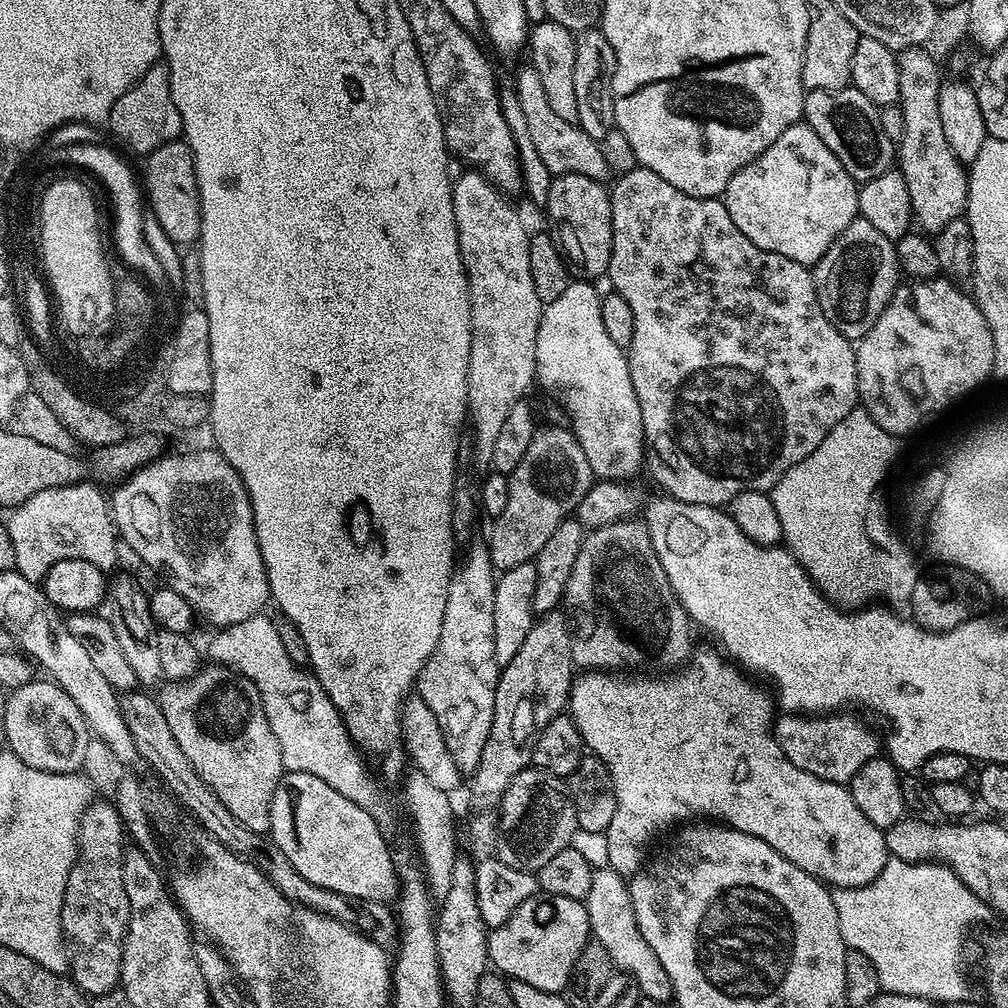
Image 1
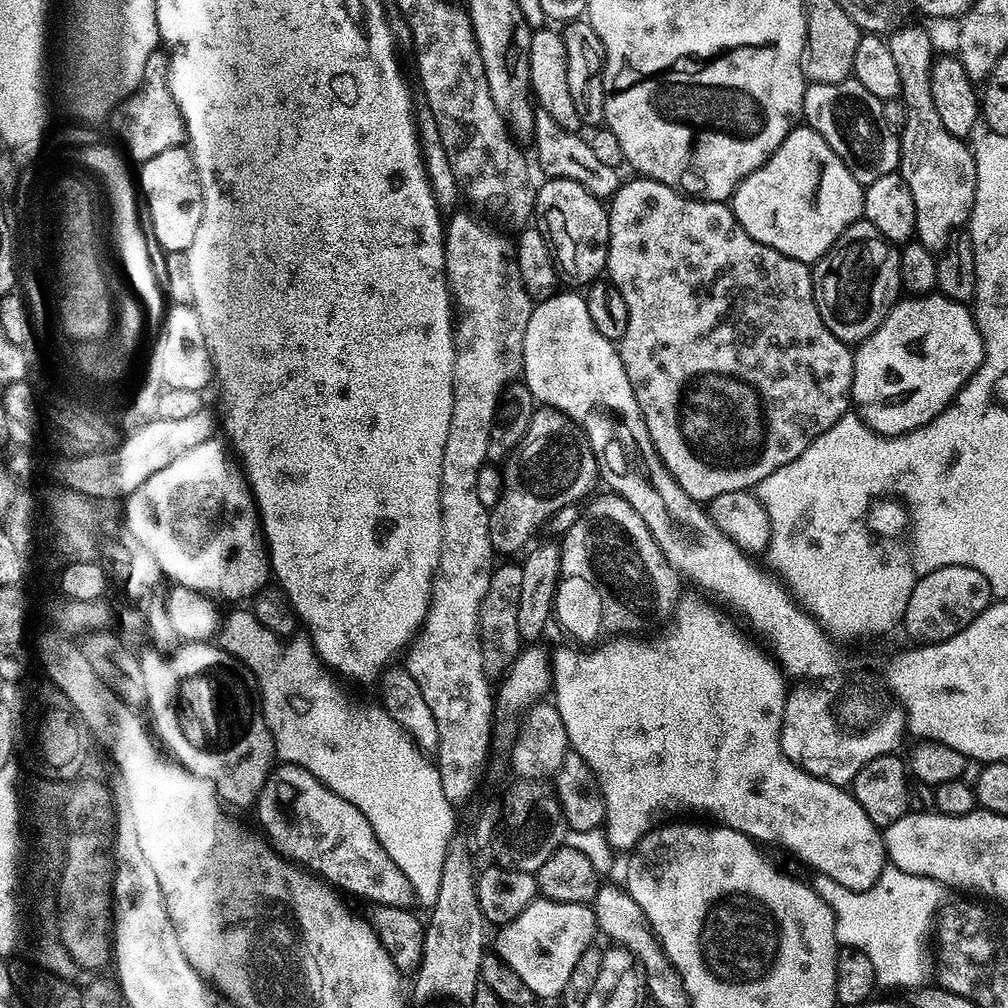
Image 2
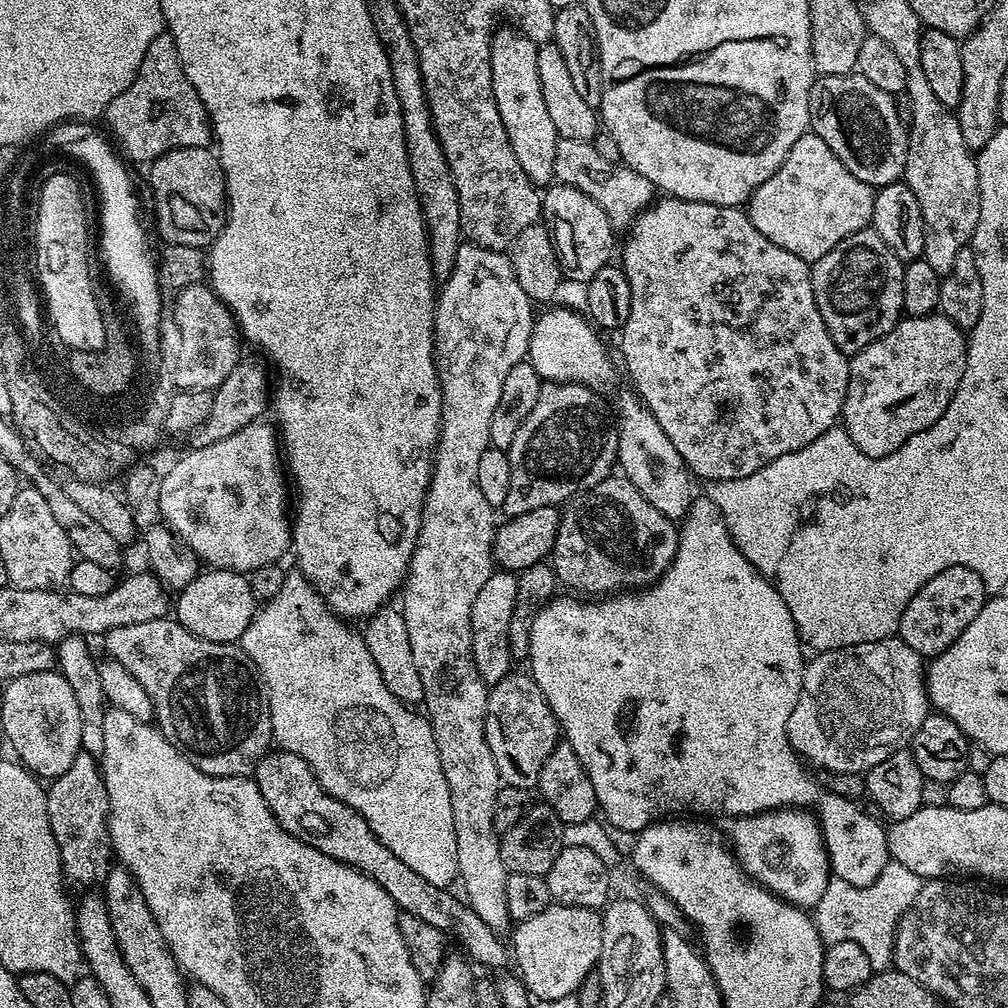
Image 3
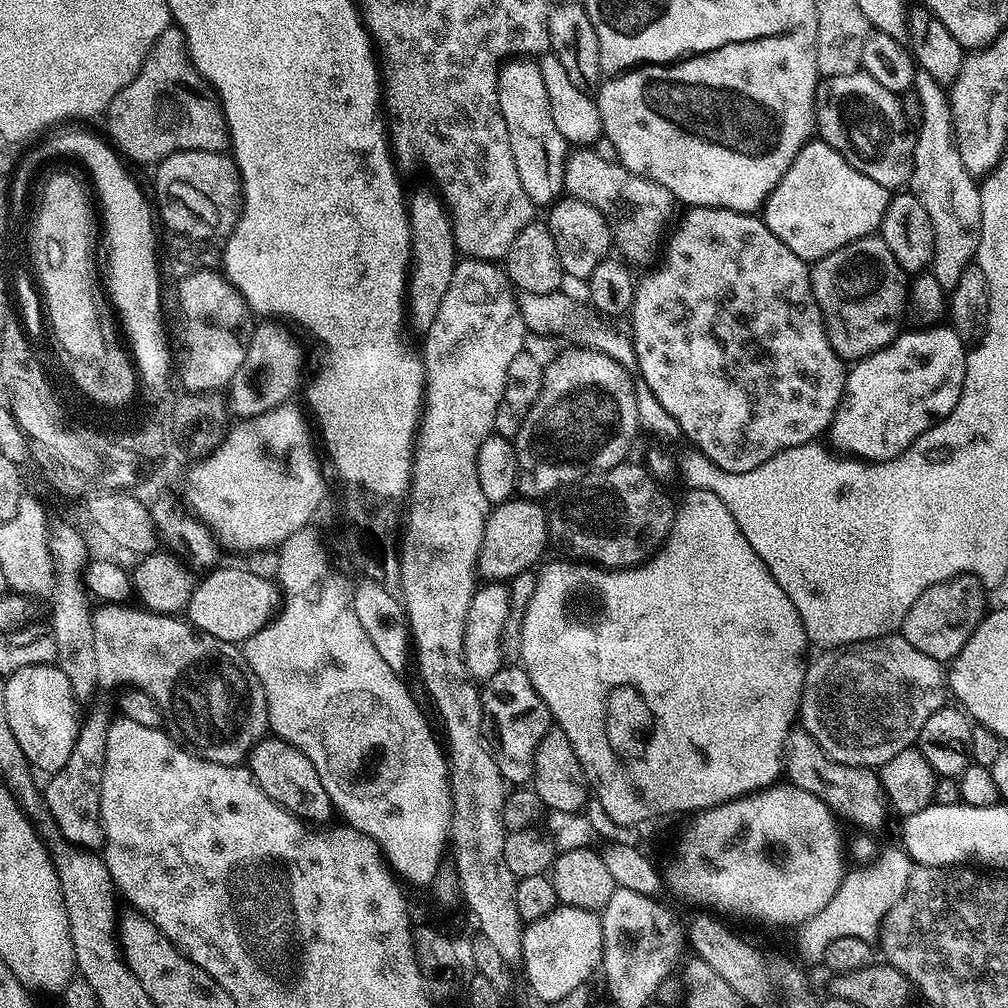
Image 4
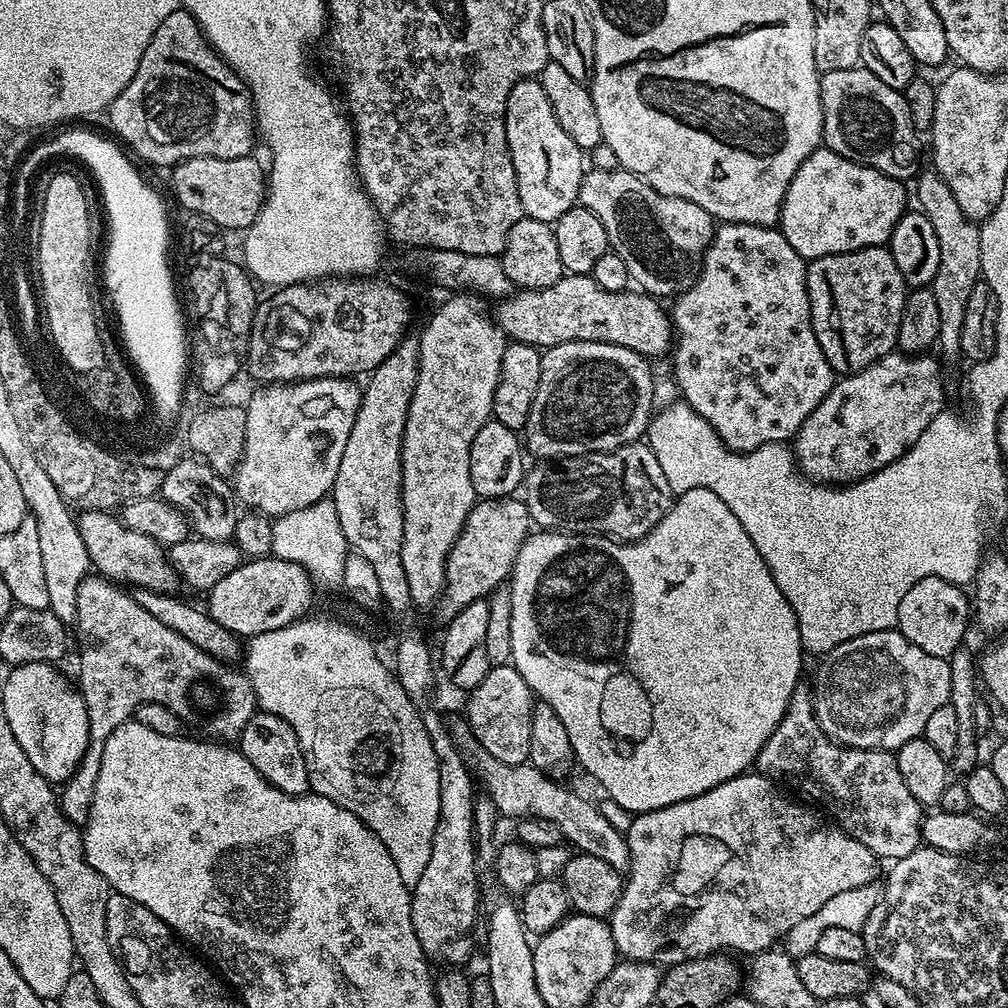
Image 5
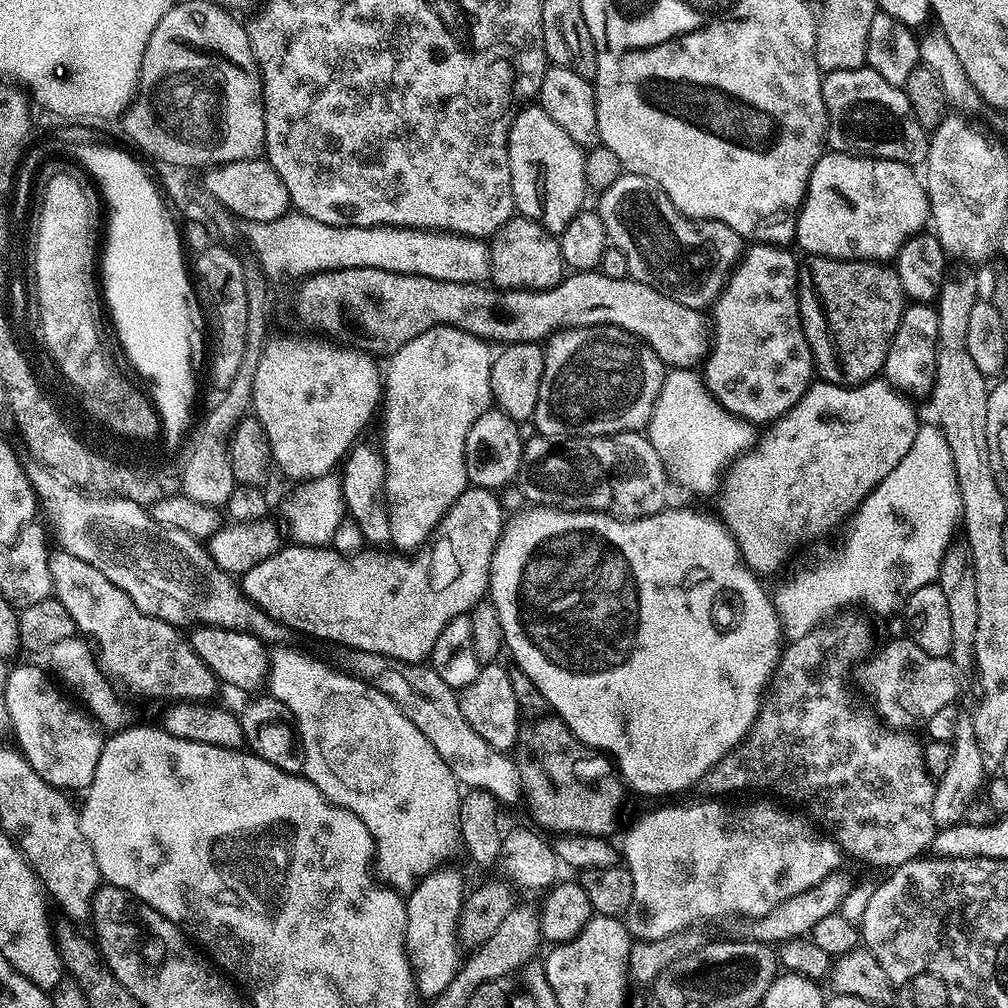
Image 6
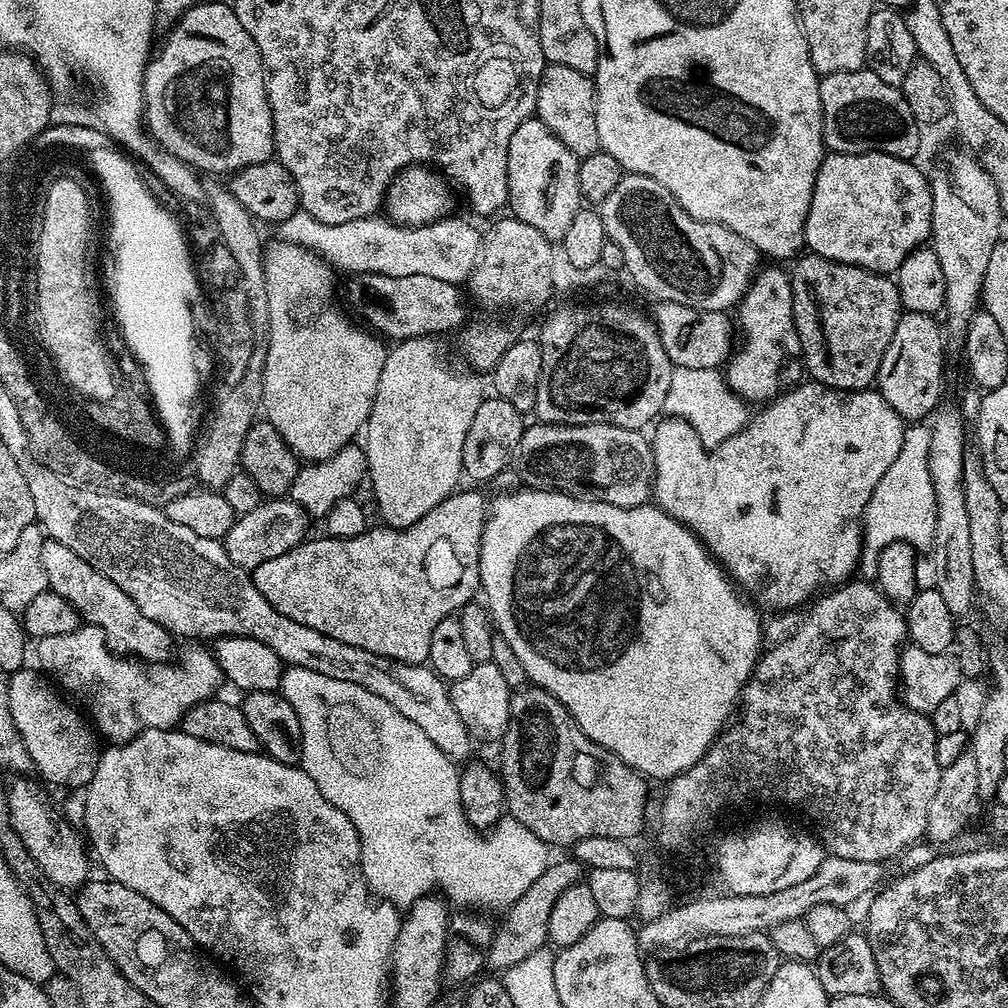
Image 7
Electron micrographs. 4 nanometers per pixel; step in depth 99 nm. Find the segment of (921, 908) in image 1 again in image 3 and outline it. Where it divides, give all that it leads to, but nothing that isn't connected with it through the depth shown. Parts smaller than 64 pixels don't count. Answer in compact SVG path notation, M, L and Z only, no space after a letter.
M890 862L870 886L850 886L850 882L829 879L822 898L814 906L814 919L820 939L825 945L834 942L858 942L870 958L873 973L883 972L893 963L892 943L900 916L920 893L922 878L906 866Z

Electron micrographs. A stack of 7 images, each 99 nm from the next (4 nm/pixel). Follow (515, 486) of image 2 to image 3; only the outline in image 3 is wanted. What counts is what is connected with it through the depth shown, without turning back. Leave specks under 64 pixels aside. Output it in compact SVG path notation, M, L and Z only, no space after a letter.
M541 383L538 403L534 410L530 410L530 418L522 422L522 430L514 434L514 442L506 450L510 458L510 491L502 509L505 517L521 516L542 506L554 508L563 505L578 493L613 475L618 464L616 429L610 419L609 405L607 408L600 396L603 395L597 389L584 384Z

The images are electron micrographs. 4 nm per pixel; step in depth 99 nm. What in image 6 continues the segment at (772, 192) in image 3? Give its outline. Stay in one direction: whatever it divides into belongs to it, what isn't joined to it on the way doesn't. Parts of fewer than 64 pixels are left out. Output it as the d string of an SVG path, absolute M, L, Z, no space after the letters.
M825 151L824 155L818 158L814 170L808 179L808 188L804 192L804 201L800 204L800 210L796 213L796 238L795 243L800 244L799 251L813 256L829 256L835 260L875 260L877 262L891 261L898 253L900 247L907 240L916 235L917 232L925 231L929 223L930 213L928 210L928 189L924 186L924 181L918 175L917 169L911 164L894 162L893 160L876 160L872 156L851 156L845 152Z

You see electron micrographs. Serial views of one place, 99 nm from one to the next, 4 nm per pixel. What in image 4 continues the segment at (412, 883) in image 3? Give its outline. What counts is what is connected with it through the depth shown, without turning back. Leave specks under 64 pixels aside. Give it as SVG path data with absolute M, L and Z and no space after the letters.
M268 734L260 740L248 754L246 767L252 773L256 785L269 796L275 804L282 806L287 812L293 812L305 822L316 826L324 826L334 816L334 805L330 794L326 794L326 786L322 786L322 778L318 778L318 770L310 766L310 758L302 754L292 745L291 740L279 740L277 736Z

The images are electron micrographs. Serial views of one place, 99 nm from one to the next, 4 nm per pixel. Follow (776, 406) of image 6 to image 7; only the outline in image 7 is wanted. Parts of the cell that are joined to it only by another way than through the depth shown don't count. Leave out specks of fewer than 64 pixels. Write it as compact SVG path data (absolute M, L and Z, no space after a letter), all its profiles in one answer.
M772 266L776 268L761 267L752 280L752 285L746 290L746 294L740 300L735 309L734 316L738 321L738 343L734 351L728 357L726 365L726 379L732 393L741 401L749 400L755 406L763 406L769 400L776 399L782 391L780 385L780 371L784 368L784 360L791 356L794 358L800 356L800 339L798 330L794 326L794 298L792 297L792 278L783 267Z

